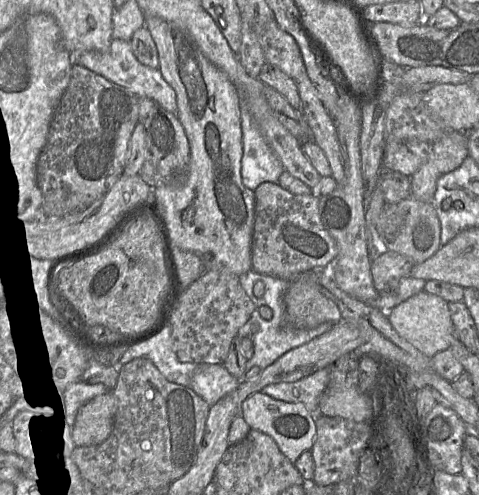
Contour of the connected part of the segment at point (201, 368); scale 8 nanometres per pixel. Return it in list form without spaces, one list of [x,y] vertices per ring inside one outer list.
[[[198,363],[190,387],[213,406],[241,383],[227,371],[224,364]]]

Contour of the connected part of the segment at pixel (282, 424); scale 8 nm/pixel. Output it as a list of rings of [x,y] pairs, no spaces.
[[[259,391],[244,400],[241,416],[243,416],[251,429],[256,429],[269,435],[280,451],[294,464],[303,452],[311,451],[316,437],[317,415],[322,414],[312,414],[303,403],[276,400]]]

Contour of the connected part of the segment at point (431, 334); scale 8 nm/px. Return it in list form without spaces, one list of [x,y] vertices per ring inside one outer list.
[[[425,290],[411,296],[388,311],[387,318],[397,333],[427,357],[446,350],[455,338],[448,302]]]

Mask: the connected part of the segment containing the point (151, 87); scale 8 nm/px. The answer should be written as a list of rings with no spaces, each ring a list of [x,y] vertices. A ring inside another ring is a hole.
[[[113,39],[107,51],[88,51],[82,53],[76,57],[74,63],[102,75],[115,84],[125,87],[138,97],[153,99],[168,112],[177,114],[178,107],[175,91],[165,81],[159,69],[152,69],[137,60],[133,54],[130,41]]]

